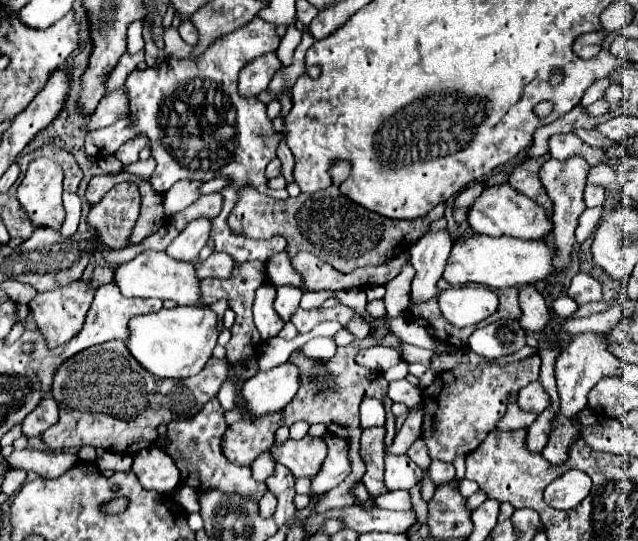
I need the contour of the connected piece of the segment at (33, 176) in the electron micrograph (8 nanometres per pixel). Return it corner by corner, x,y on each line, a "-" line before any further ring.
37,158
28,166
16,195
34,225
60,231
64,221
63,178
62,168
52,159

